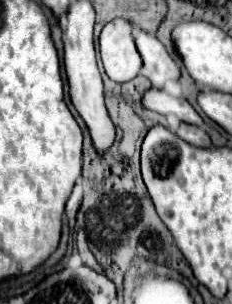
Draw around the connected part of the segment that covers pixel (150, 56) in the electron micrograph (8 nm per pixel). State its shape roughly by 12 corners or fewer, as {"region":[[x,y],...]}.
{"region":[[133,31],[143,75],[161,89],[179,67],[155,35]]}

